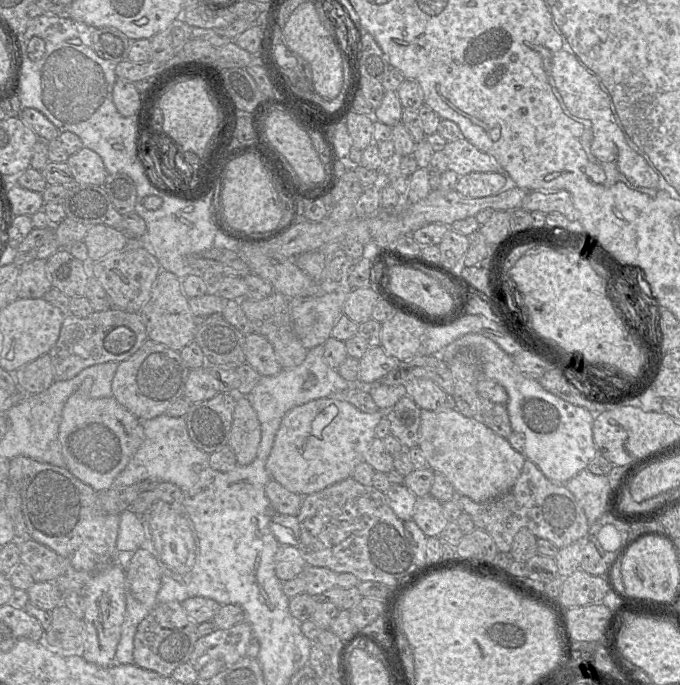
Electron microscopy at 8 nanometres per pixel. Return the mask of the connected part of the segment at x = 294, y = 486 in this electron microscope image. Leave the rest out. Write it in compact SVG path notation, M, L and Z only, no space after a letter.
M344 397L319 398L294 407L282 419L267 459L271 479L293 493L307 496L352 477L384 416L385 412L379 410L364 413Z

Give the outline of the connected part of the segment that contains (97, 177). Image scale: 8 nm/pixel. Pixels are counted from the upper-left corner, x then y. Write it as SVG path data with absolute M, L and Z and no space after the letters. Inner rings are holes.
M86 147L70 155L66 162L76 183L103 184L108 175L101 157Z

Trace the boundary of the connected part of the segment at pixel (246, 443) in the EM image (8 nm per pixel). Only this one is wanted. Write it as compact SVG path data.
M238 396L229 433L228 446L236 456L238 465L246 466L255 459L261 441L261 426L257 414L247 396Z

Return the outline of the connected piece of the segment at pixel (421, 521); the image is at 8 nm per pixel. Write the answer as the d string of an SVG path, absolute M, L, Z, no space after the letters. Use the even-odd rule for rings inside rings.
M431 495L417 500L412 518L426 536L439 536L449 523L443 503Z

